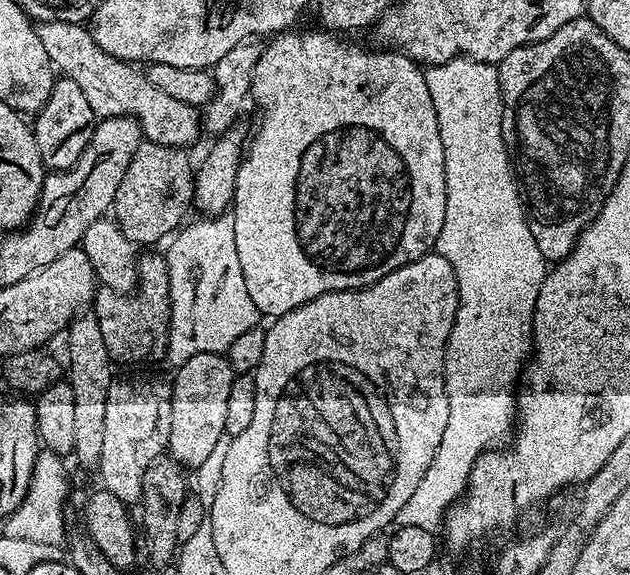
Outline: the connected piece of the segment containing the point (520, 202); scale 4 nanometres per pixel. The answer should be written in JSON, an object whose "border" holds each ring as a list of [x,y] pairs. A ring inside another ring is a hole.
{"border":[[[459,57],[457,59],[449,59],[446,63],[436,63],[427,66],[424,74],[426,84],[428,85],[428,93],[432,93],[432,105],[436,109],[440,141],[444,145],[446,208],[444,209],[444,225],[440,229],[436,251],[437,254],[444,256],[448,261],[448,265],[452,265],[452,273],[456,273],[458,308],[456,309],[456,321],[452,325],[452,333],[448,337],[446,356],[444,357],[444,385],[446,386],[446,396],[448,397],[448,425],[444,428],[444,438],[440,440],[440,449],[436,449],[436,457],[432,457],[432,465],[428,465],[428,473],[424,473],[420,485],[416,485],[416,489],[412,492],[412,497],[408,497],[404,509],[400,509],[400,513],[396,513],[393,526],[395,528],[415,527],[416,529],[428,529],[429,531],[437,532],[443,526],[448,508],[462,498],[462,492],[466,489],[466,483],[470,479],[472,465],[476,461],[476,457],[480,457],[484,452],[505,444],[511,438],[516,426],[516,384],[519,382],[520,376],[523,374],[524,368],[532,355],[536,297],[540,297],[540,285],[546,279],[548,261],[540,253],[540,248],[536,245],[536,237],[532,237],[532,229],[526,220],[524,199],[520,194],[520,184],[514,174],[510,155],[506,151],[506,142],[502,136],[502,94],[500,93],[497,66],[493,63],[481,63],[475,59]]]}

